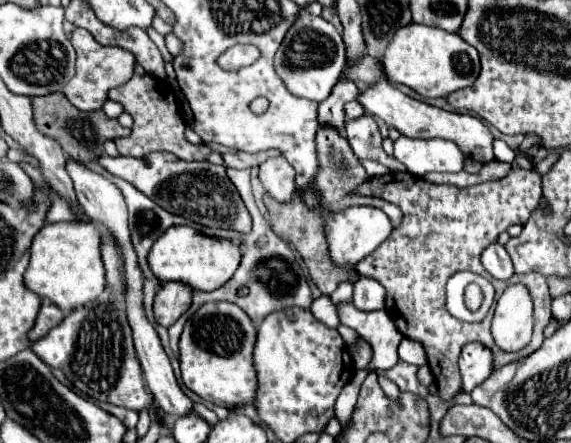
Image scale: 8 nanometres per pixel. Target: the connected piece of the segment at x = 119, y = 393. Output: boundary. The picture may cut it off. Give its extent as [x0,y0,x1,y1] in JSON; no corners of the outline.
[32,303,154,411]

